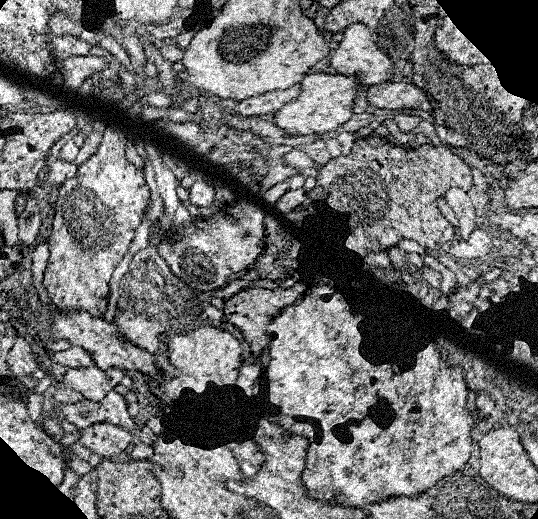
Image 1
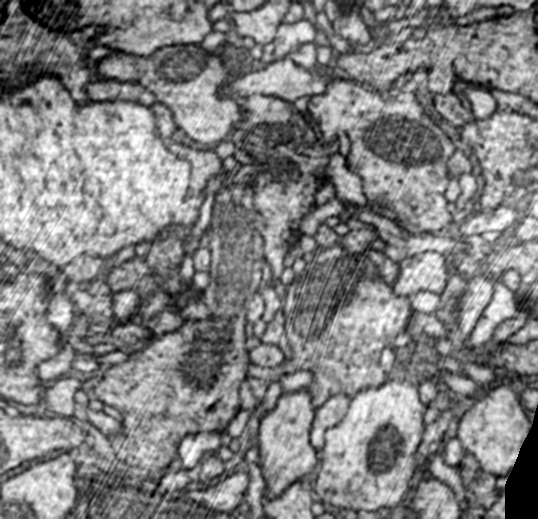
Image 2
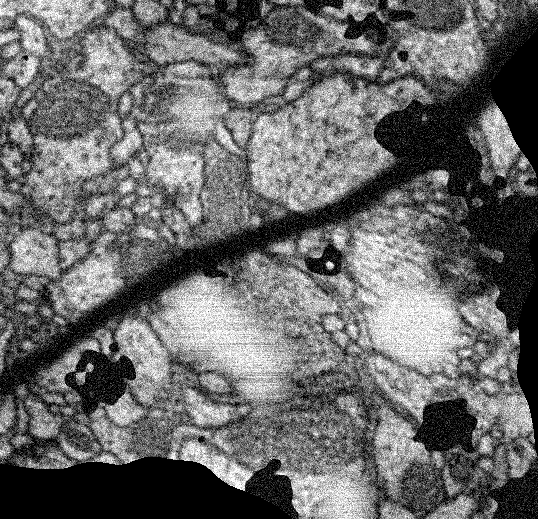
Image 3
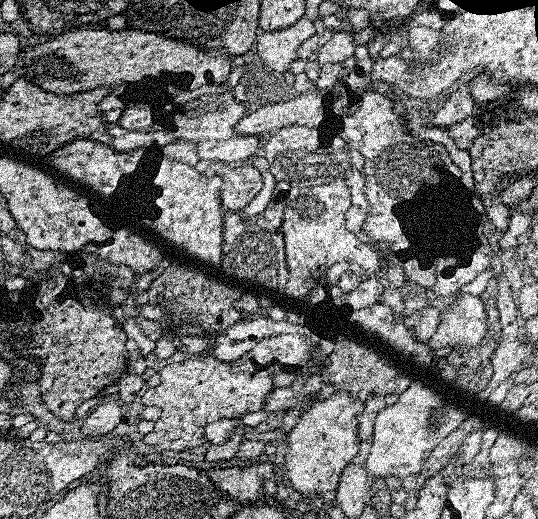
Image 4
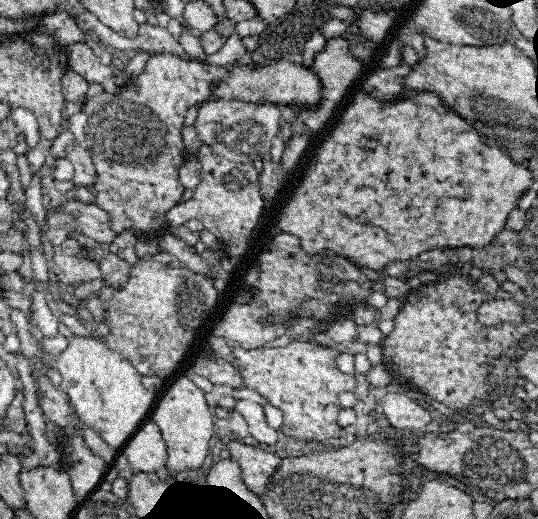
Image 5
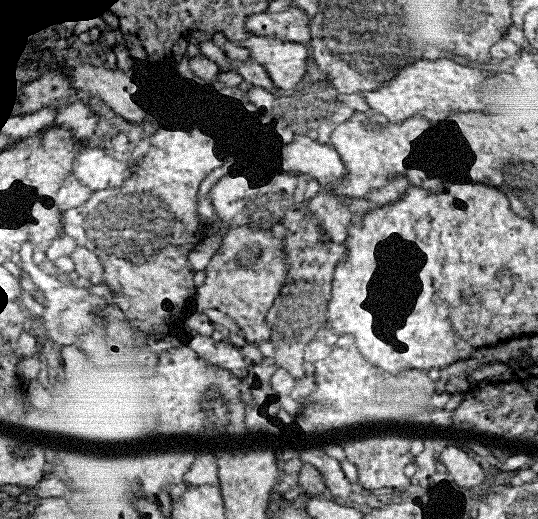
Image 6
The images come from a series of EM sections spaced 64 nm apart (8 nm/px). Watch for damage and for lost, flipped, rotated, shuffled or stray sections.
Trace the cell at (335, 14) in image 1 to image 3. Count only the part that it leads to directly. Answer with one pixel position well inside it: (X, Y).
(137, 448)

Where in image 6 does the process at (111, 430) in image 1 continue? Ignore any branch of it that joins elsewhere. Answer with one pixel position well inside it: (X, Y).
(291, 25)

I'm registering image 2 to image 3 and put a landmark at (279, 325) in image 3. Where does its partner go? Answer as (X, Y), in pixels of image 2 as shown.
(163, 420)

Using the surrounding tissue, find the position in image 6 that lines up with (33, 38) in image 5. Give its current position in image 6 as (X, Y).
(38, 145)

